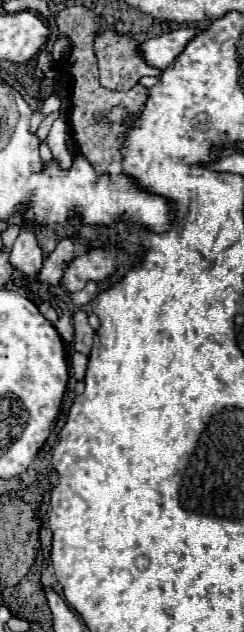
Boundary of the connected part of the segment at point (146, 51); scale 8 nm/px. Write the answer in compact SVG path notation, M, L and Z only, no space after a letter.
M185 28L185 30L173 30L155 38L149 38L137 46L137 52L143 56L143 60L159 70L165 70L171 66L171 62L183 52L183 46L197 34L199 30Z

